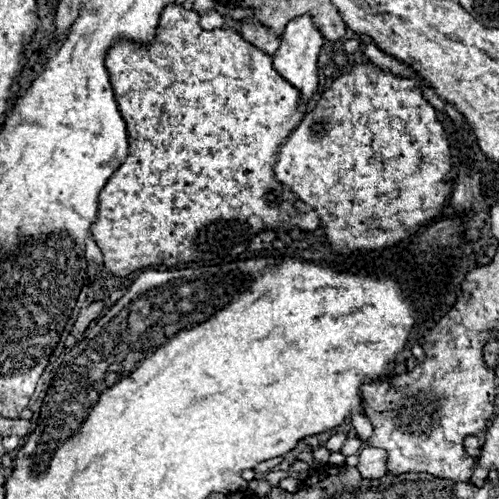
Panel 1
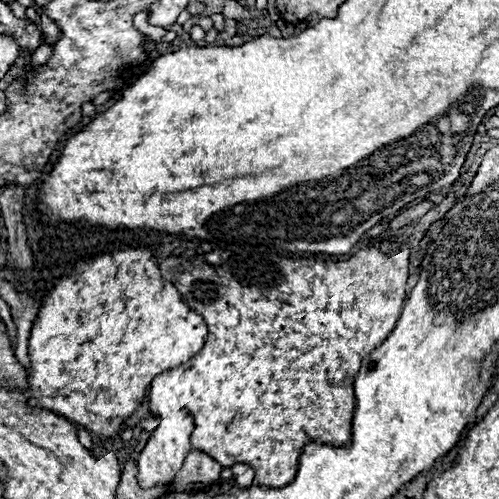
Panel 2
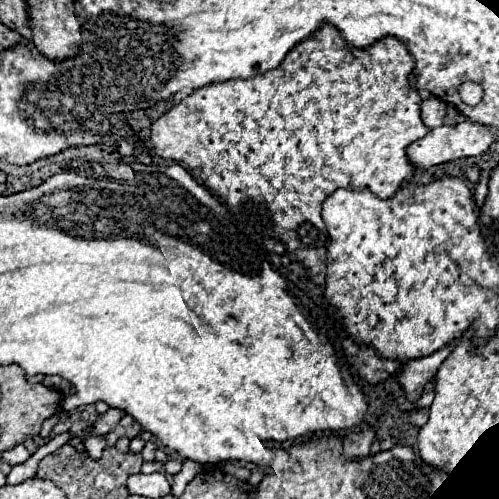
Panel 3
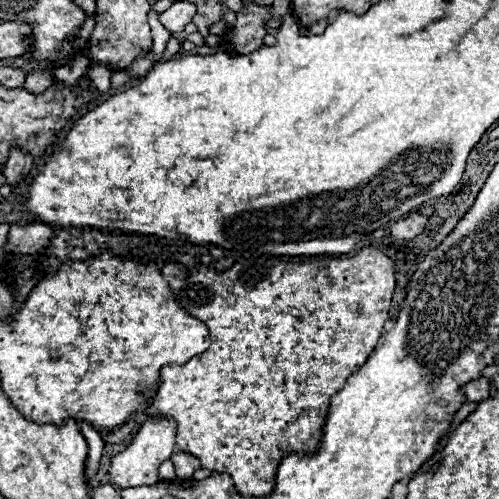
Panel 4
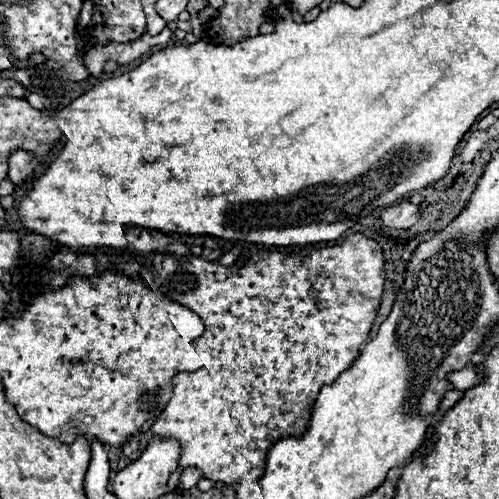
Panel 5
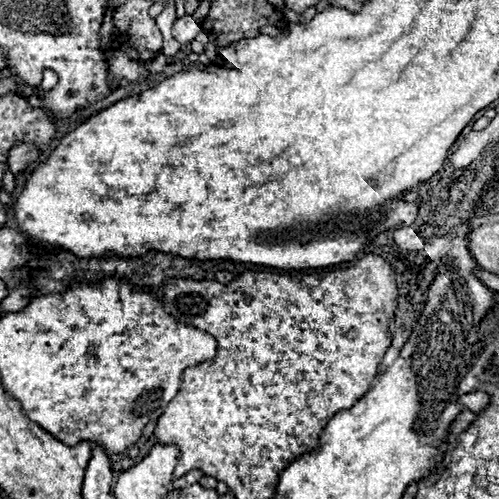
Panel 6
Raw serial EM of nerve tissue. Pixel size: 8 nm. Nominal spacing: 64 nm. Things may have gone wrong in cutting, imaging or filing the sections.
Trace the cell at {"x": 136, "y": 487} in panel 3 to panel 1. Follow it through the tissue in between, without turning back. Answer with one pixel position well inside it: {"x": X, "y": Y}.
{"x": 372, "y": 463}

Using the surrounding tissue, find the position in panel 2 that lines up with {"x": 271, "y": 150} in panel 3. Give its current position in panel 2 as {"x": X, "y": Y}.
{"x": 306, "y": 326}

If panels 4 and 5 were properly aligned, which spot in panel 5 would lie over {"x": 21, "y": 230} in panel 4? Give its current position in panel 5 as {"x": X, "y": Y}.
{"x": 28, "y": 242}

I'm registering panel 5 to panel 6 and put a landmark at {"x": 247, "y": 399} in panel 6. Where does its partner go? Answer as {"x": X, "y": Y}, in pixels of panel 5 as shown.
{"x": 230, "y": 376}

